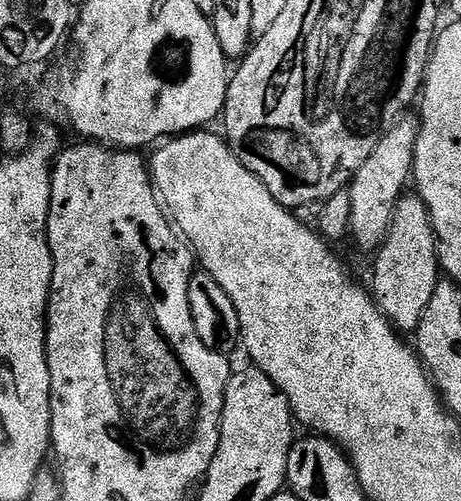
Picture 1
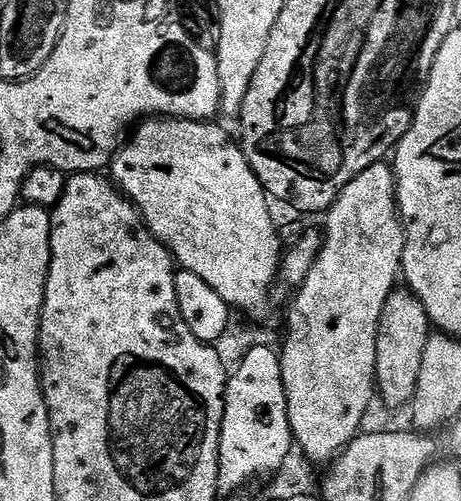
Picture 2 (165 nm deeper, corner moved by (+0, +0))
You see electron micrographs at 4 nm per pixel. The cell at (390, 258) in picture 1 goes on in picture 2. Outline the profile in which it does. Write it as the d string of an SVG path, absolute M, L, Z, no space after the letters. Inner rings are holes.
M393 290L382 306L376 343L376 391L386 407L411 405L418 386L418 374L422 374L422 354L426 354L429 335L430 321L420 299L407 290Z

